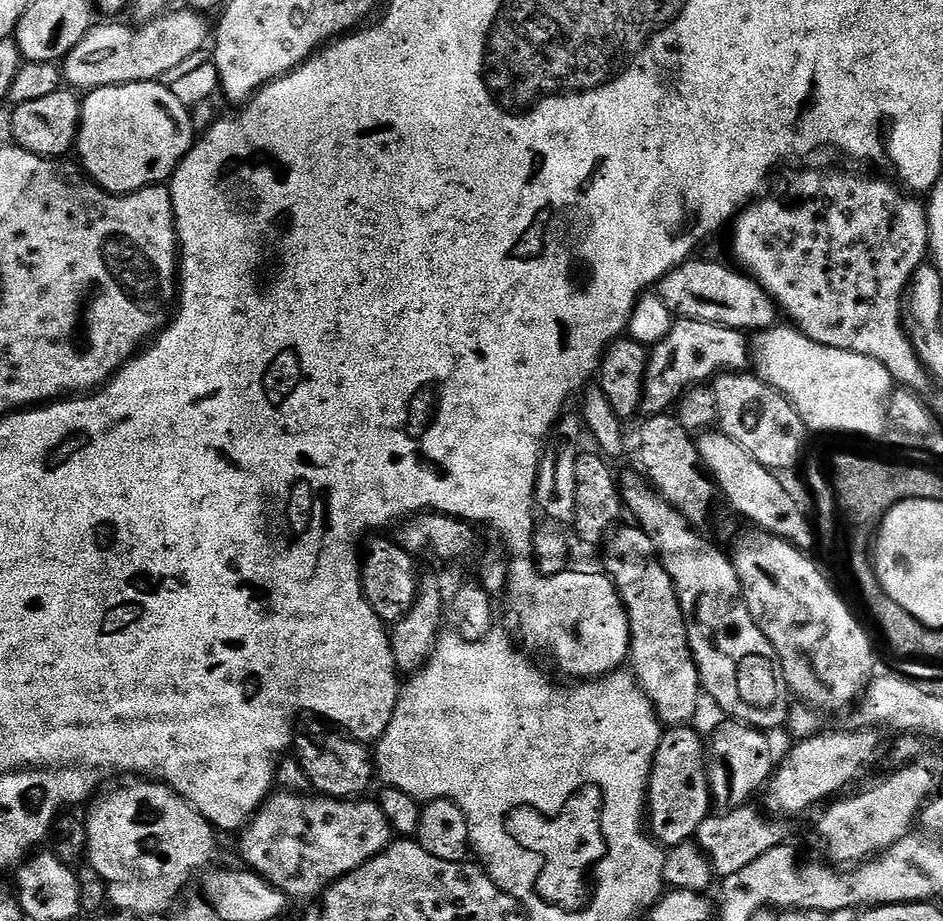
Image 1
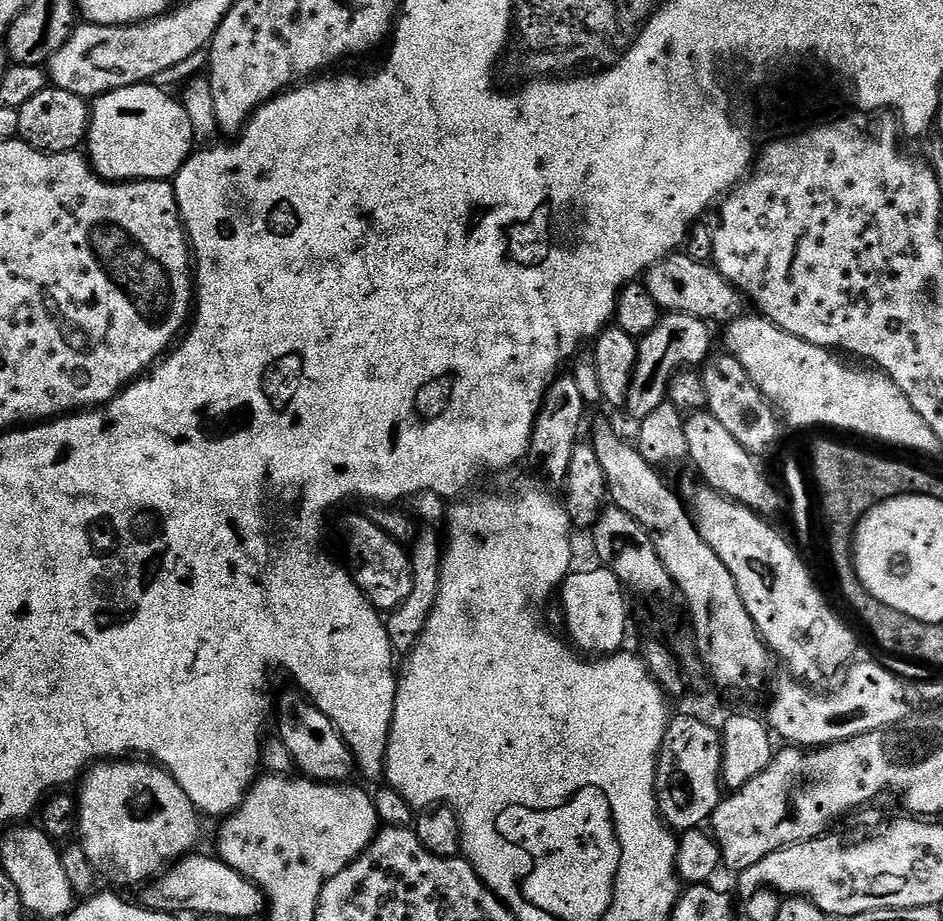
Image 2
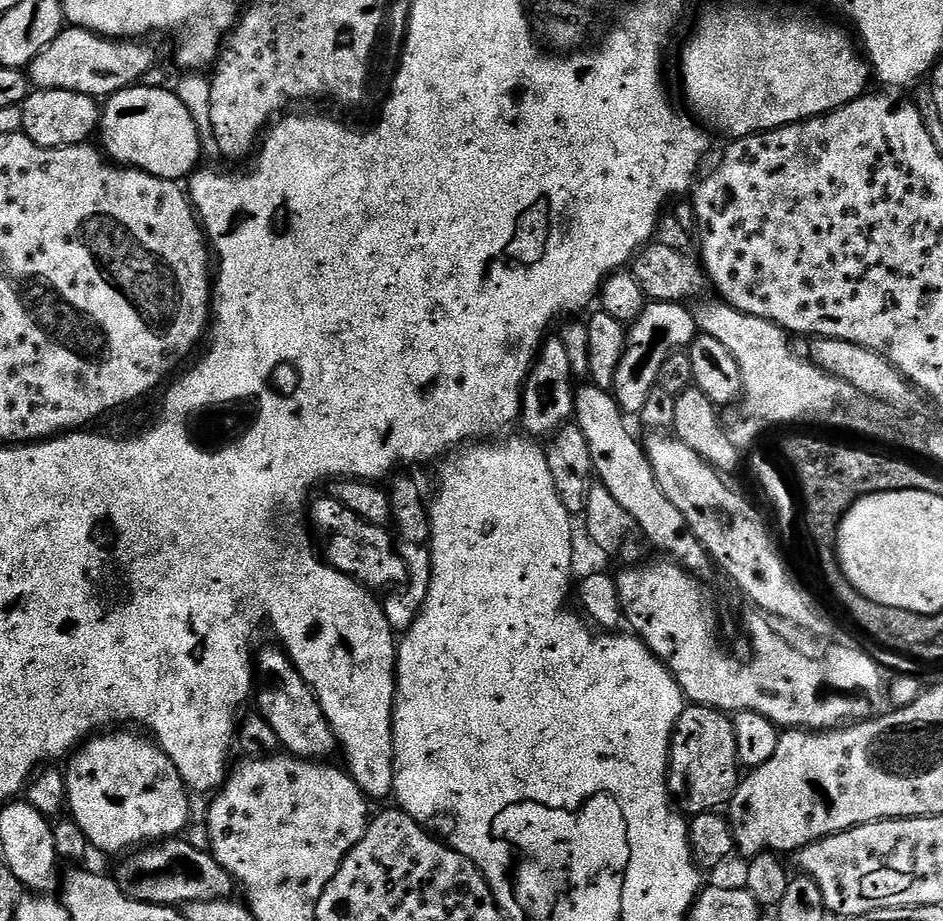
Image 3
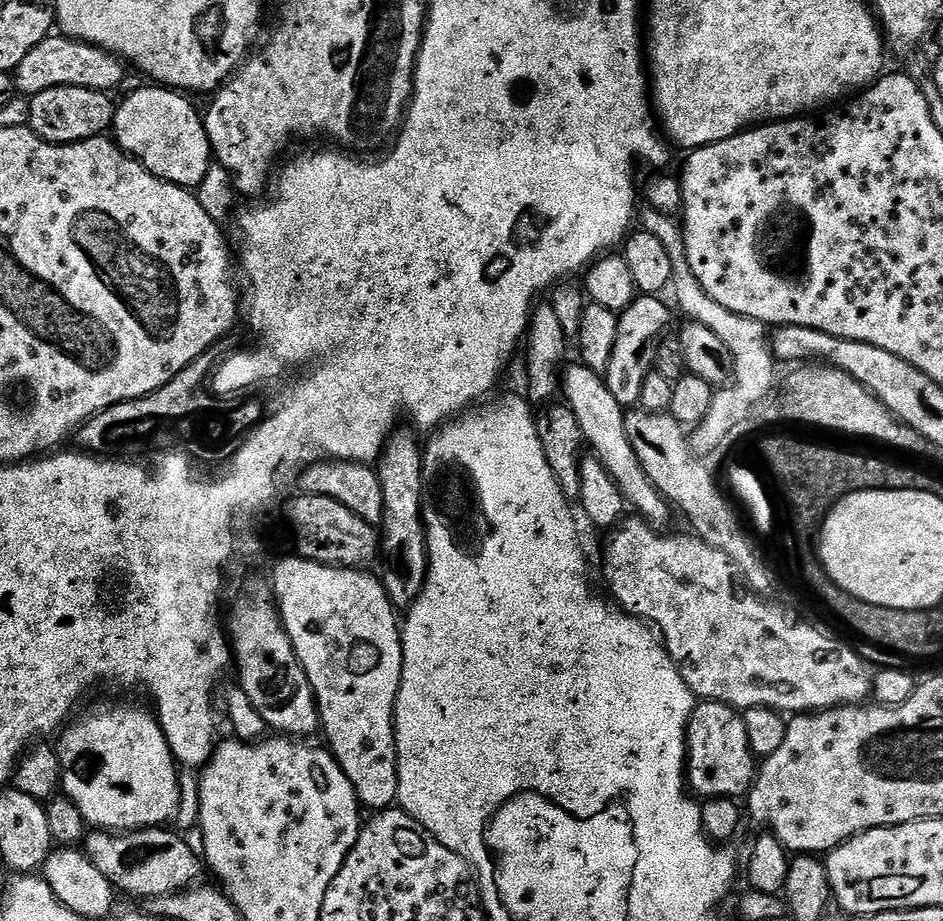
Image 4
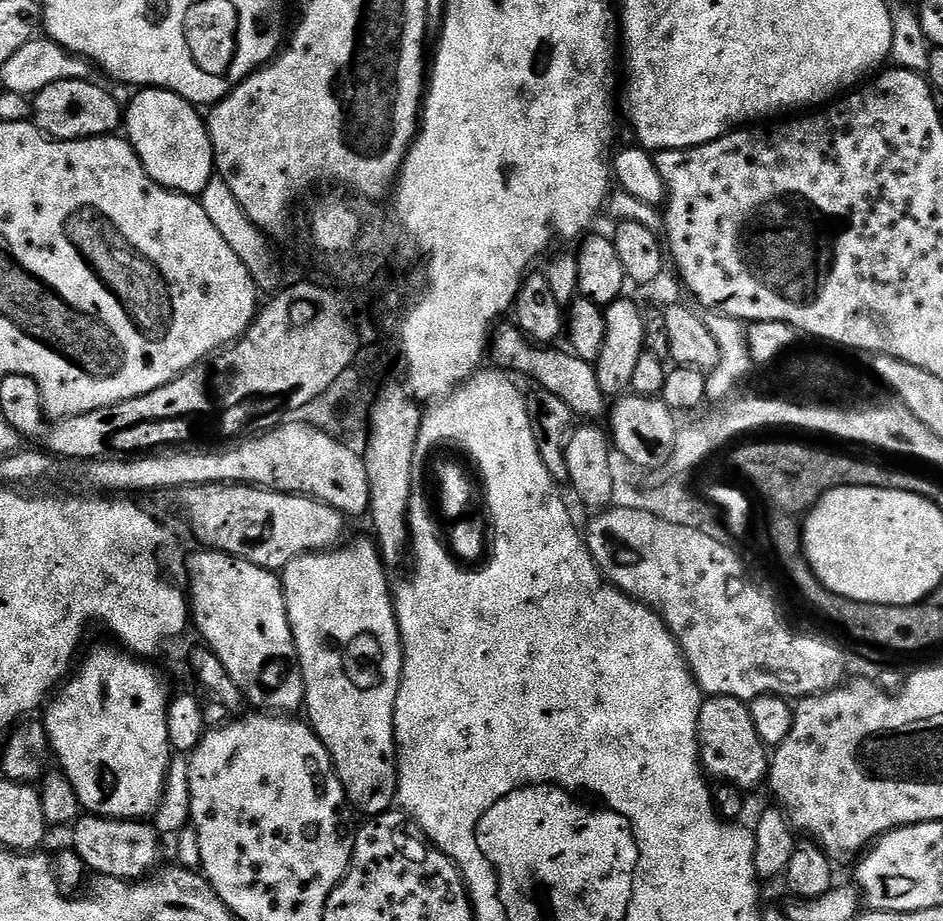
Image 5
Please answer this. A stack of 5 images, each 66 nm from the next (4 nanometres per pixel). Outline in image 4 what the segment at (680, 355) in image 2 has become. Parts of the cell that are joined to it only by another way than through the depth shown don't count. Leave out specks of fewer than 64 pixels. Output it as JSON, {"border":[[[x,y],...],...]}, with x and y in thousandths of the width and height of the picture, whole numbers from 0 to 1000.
{"border":[[[676,320],[674,327],[663,339],[656,340],[651,384],[647,384],[647,397],[638,407],[647,428],[651,428],[651,432],[663,445],[673,444],[678,440],[681,415],[685,415],[685,410],[695,401],[696,381],[702,366],[709,359],[708,351],[713,347],[714,336],[708,336],[700,325],[699,320]]]}

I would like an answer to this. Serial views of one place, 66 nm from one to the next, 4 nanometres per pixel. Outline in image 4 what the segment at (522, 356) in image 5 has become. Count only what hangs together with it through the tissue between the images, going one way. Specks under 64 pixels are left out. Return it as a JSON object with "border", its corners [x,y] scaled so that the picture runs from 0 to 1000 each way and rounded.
{"border":[[[611,393],[607,401],[599,403],[596,408],[596,430],[600,435],[600,442],[607,446],[609,454],[613,454],[613,463],[617,467],[622,485],[643,506],[643,510],[649,516],[649,521],[657,530],[667,548],[676,552],[678,559],[692,571],[704,571],[708,565],[710,548],[701,534],[689,523],[685,510],[681,510],[681,502],[677,502],[677,493],[672,493],[672,486],[668,484],[668,478],[664,476],[662,453],[664,445],[647,428],[639,407],[626,402],[618,393]]]}

